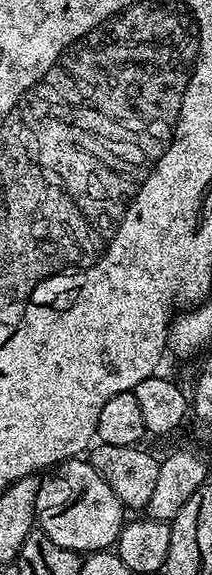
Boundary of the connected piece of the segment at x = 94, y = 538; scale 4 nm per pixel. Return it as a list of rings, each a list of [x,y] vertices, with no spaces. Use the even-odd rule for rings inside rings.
[[[81,457],[58,463],[50,475],[53,476],[46,483],[44,480],[38,488],[35,523],[41,534],[46,535],[50,543],[78,553],[110,550],[116,544],[127,522],[127,508],[119,501],[119,497],[115,497],[111,485],[107,485],[107,481],[99,477],[97,470]]]

